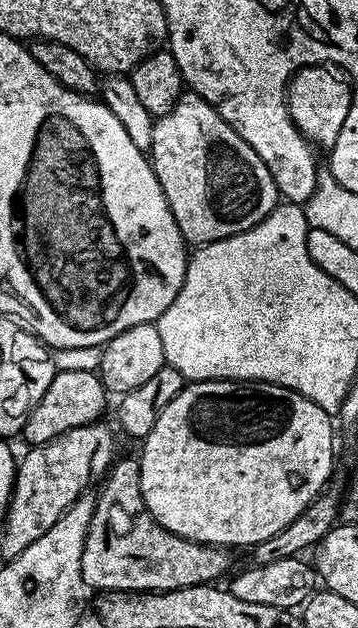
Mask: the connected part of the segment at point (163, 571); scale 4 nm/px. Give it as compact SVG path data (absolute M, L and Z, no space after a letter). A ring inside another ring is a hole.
M136 457L120 458L110 465L101 491L95 494L97 503L81 561L86 587L94 586L97 592L174 590L216 583L227 570L234 569L230 547L187 540L160 526L143 504L140 461Z

